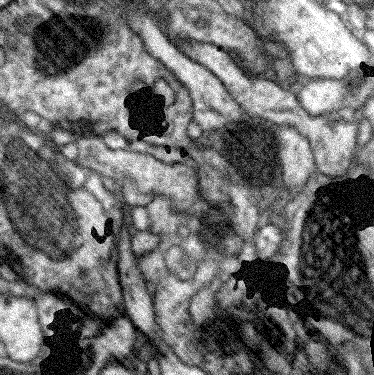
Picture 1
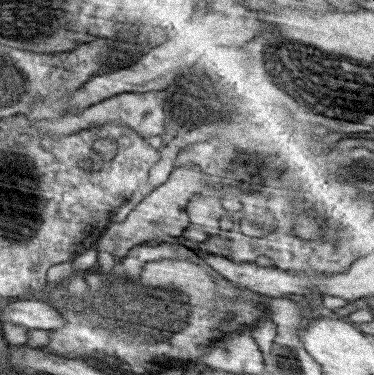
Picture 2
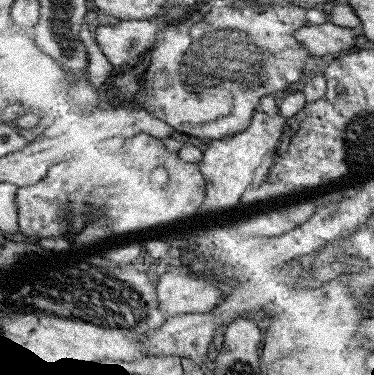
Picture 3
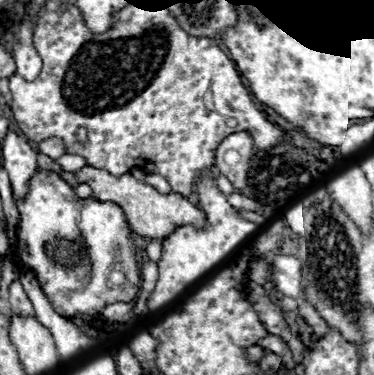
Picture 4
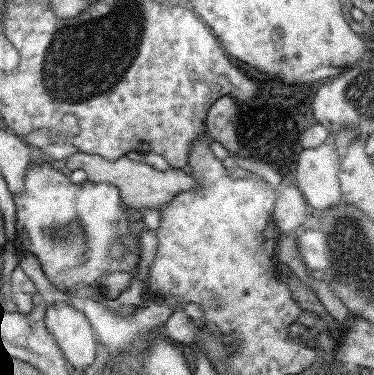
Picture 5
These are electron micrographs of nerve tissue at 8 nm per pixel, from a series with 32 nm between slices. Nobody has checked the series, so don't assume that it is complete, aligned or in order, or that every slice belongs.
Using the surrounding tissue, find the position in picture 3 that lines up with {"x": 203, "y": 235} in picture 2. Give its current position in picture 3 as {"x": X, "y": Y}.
{"x": 181, "y": 156}

